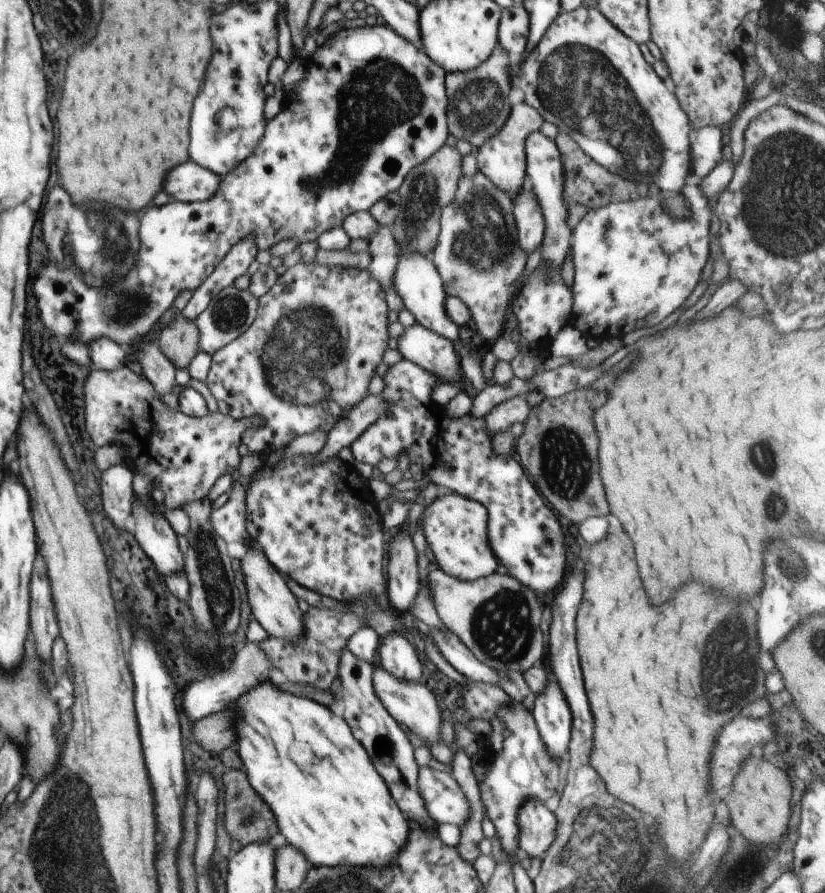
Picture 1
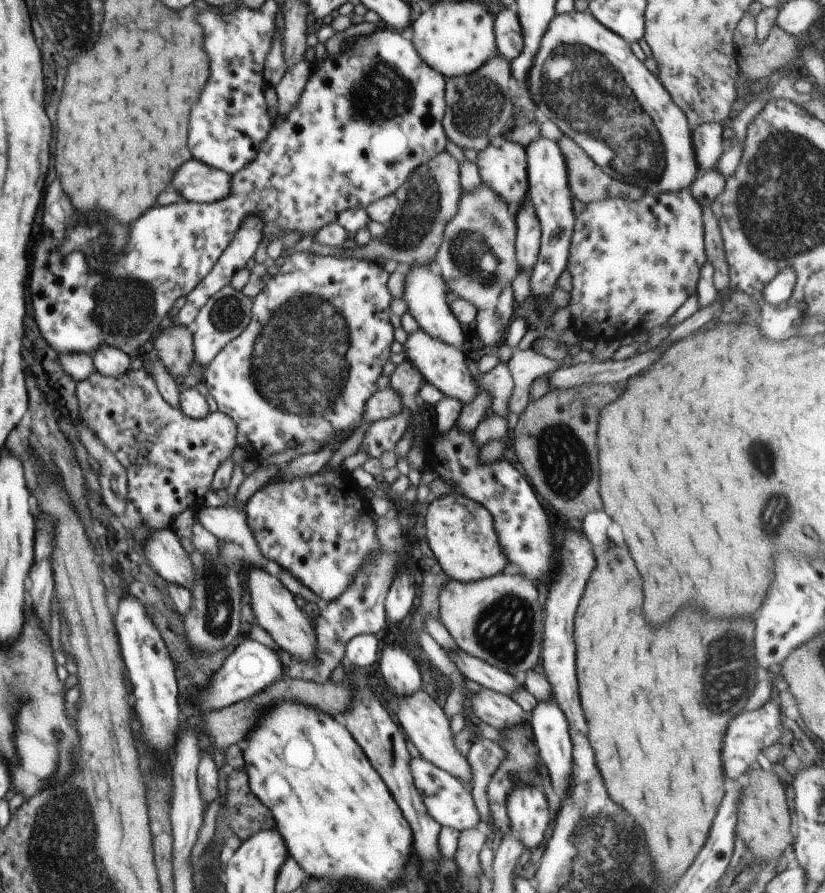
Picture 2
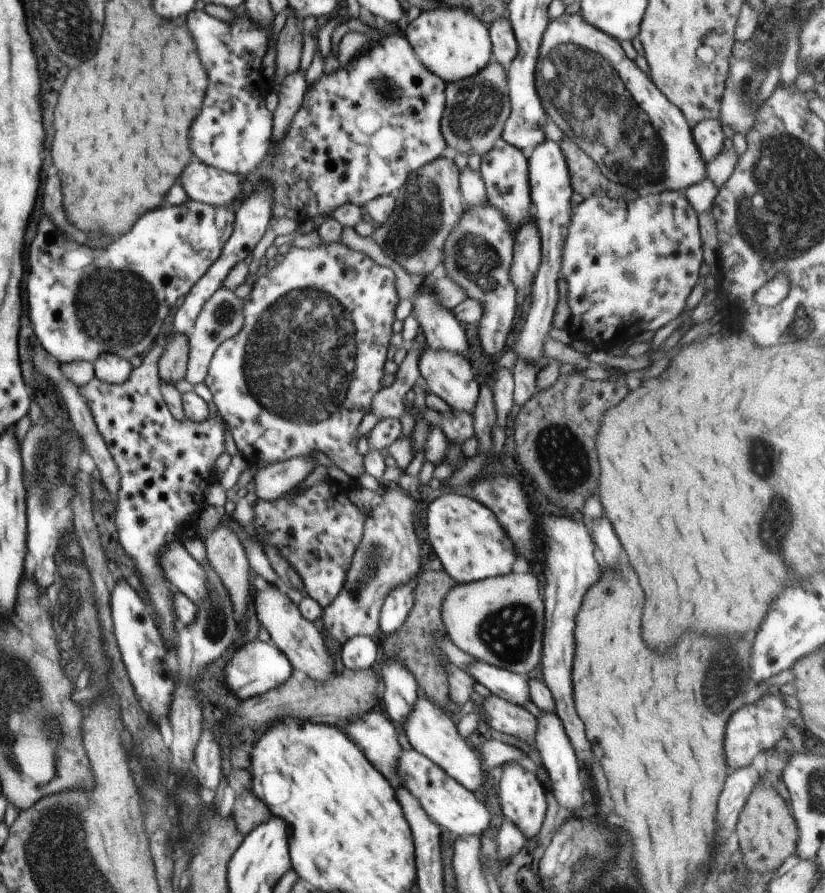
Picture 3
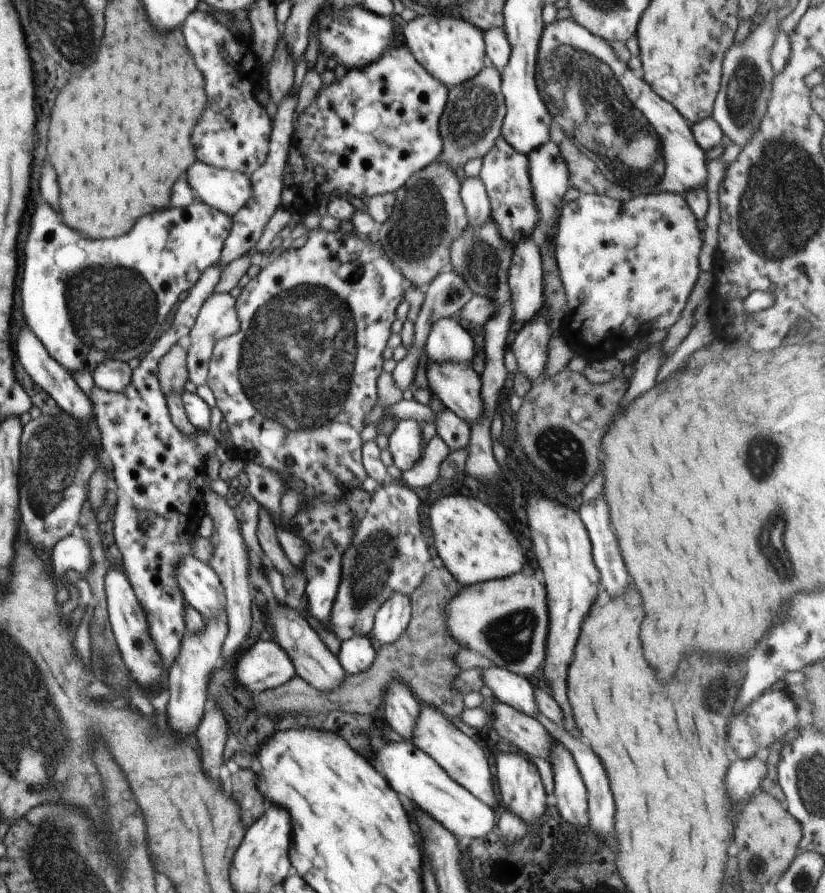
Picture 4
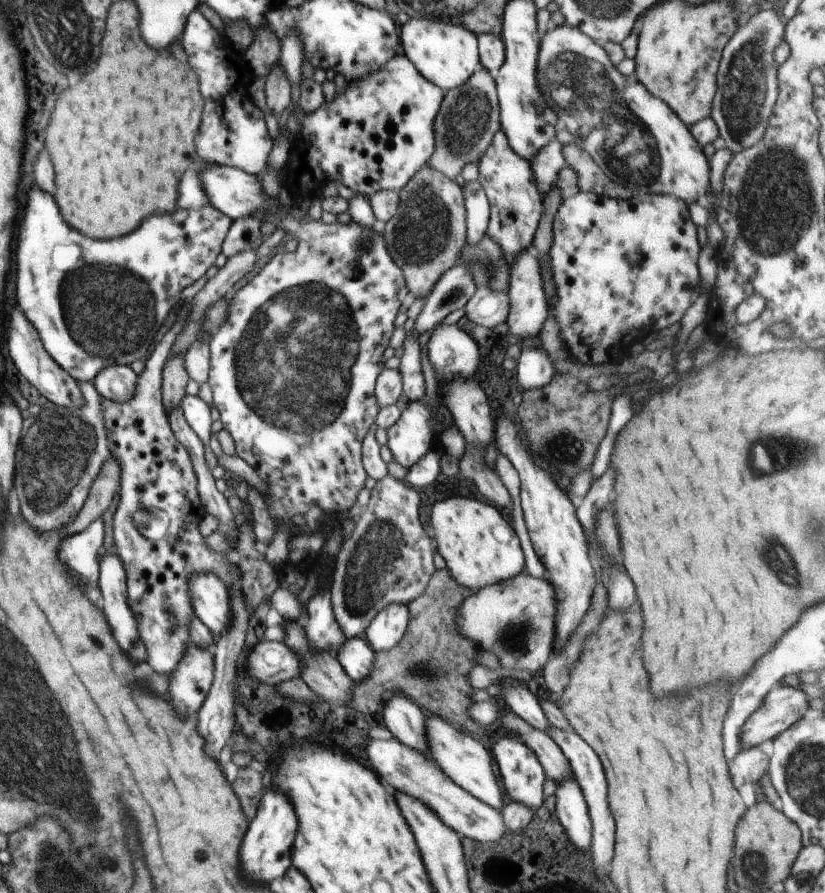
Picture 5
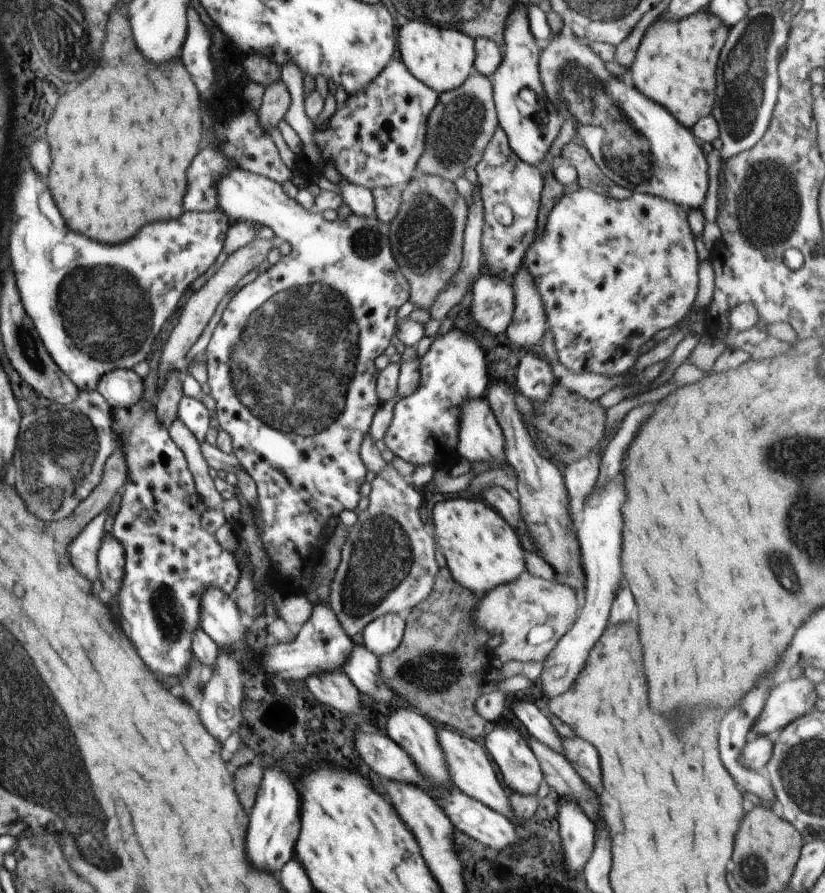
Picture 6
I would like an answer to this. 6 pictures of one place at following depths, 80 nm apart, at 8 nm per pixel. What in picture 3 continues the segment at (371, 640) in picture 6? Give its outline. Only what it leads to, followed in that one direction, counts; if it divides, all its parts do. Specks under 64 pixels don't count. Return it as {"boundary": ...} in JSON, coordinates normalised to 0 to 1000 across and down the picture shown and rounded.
{"boundary":[[[484,654],[467,667],[459,694],[461,709],[473,712],[493,694],[503,673],[502,656]]]}

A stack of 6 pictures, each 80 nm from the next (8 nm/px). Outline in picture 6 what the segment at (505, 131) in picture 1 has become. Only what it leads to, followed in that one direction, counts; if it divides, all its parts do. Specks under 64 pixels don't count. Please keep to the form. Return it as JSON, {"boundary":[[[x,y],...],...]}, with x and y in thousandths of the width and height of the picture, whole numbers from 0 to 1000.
{"boundary":[[[606,141],[587,167],[584,181],[577,185],[577,193],[582,199],[579,208],[588,231],[583,307],[594,307],[621,317],[624,305],[634,296],[634,289],[648,269],[659,211],[658,193],[625,175],[618,166],[615,150]]]}

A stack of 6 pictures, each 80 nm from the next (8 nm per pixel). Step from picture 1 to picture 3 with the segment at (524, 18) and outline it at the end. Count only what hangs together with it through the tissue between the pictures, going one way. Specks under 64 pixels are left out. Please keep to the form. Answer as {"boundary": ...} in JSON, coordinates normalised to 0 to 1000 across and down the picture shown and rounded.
{"boundary":[[[616,16],[608,17],[594,27],[596,67],[605,69],[613,78],[628,60],[628,48],[618,27]]]}

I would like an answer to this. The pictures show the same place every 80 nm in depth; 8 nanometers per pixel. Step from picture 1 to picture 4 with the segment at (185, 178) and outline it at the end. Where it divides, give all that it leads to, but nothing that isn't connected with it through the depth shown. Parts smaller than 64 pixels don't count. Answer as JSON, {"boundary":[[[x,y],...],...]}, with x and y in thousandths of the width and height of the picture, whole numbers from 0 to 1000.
{"boundary":[[[235,181],[225,195],[238,223],[280,243],[304,223],[304,202],[296,194]]]}

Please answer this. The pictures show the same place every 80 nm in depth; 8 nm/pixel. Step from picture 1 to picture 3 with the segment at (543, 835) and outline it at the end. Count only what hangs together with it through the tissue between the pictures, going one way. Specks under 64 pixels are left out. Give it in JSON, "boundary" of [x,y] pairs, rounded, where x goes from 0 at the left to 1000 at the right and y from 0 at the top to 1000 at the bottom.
{"boundary":[[[617,853],[607,858],[606,885],[601,891],[608,915],[624,923],[639,941],[652,937],[662,914],[662,887],[652,875],[647,862],[639,861],[627,853]]]}

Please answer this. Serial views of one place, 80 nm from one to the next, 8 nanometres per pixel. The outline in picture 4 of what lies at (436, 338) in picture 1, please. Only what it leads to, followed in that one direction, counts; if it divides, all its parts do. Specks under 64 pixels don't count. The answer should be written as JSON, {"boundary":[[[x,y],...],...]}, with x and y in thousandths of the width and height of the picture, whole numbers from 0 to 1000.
{"boundary":[[[519,404],[515,412],[519,434],[528,441],[541,458],[548,459],[570,477],[585,465],[587,454],[583,447],[583,422],[572,412],[572,405]]]}

